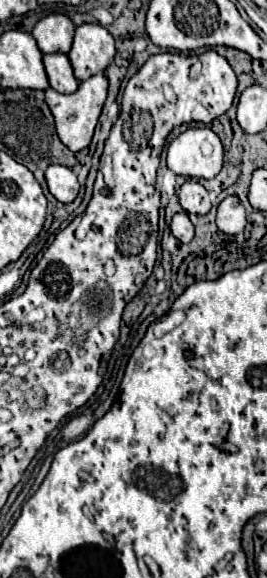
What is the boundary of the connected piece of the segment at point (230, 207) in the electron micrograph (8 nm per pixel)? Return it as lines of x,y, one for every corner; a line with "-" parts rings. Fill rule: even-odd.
227,196
217,208
217,228
225,234
239,234
247,224
245,208
237,196

